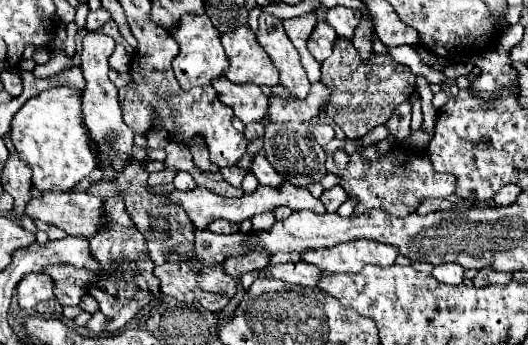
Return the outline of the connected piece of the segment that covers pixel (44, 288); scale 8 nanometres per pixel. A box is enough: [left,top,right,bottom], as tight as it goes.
[16,271,54,311]

